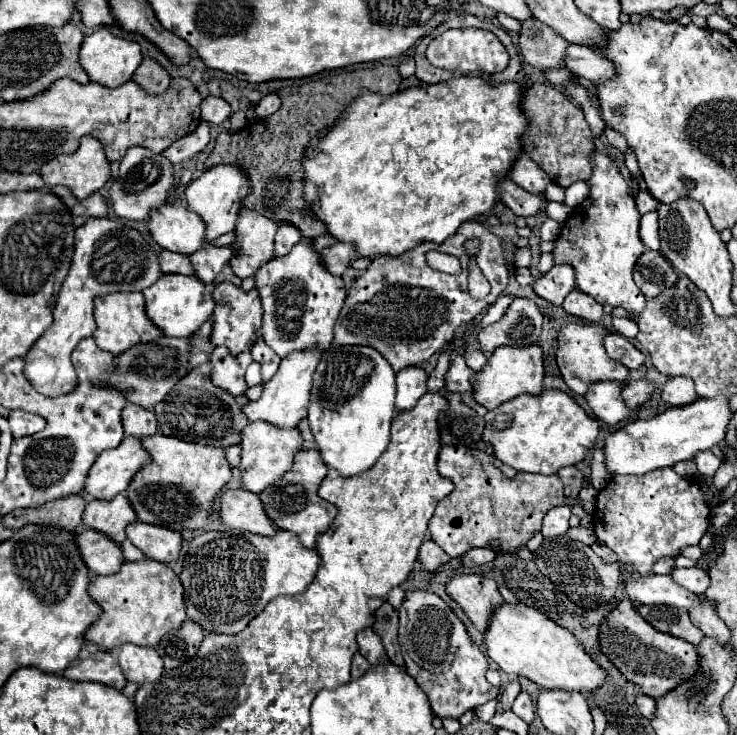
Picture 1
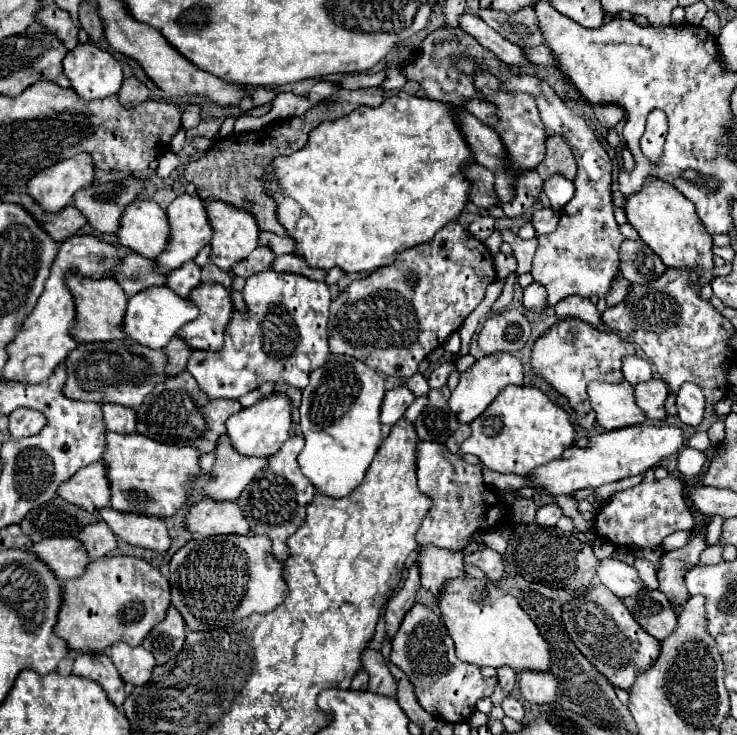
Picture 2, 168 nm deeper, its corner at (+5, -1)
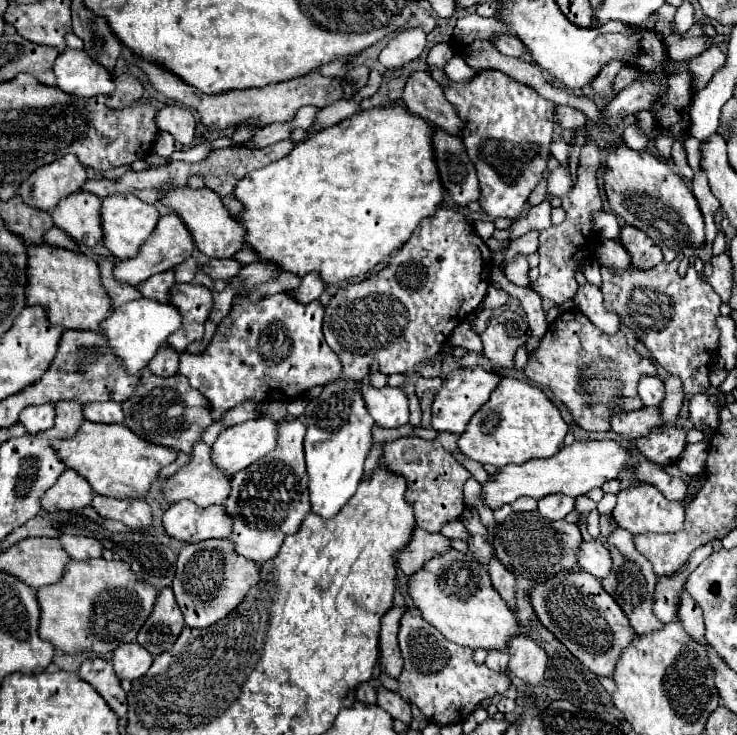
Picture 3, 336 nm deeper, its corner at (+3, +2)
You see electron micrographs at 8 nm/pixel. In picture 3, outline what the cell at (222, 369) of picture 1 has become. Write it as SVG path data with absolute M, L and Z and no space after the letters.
M276 293L272 297L264 297L258 303L250 303L244 295L238 295L228 317L224 317L222 323L218 325L216 335L212 337L206 351L200 355L182 353L178 371L188 379L188 383L194 389L198 389L210 401L214 421L222 421L226 411L246 401L262 403L270 391L268 379L276 381L278 391L284 397L288 397L288 401L302 397L310 387L328 385L330 381L336 381L342 371L336 353L326 345L322 337L322 317L324 317L324 307L318 301L302 305L294 301L288 293Z

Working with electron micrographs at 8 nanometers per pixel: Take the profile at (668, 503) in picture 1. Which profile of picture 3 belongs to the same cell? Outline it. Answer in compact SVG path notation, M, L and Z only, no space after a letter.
M632 485L626 491L620 491L612 517L618 523L618 527L630 531L632 535L636 533L674 533L684 527L682 501L668 501L652 485Z

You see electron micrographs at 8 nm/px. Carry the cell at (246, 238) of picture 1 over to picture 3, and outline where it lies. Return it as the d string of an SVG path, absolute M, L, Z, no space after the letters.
M178 187L164 191L158 197L172 213L178 213L186 229L190 229L190 235L196 241L196 247L208 255L210 259L222 259L222 257L232 257L236 251L244 247L244 229L242 225L230 217L222 201L218 199L216 193L212 193L208 187L202 189L190 189L190 187Z

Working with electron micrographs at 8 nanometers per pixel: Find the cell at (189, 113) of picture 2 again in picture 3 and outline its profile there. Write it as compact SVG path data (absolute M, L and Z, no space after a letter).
M166 105L166 107L158 109L154 119L156 119L156 125L160 131L170 133L184 147L188 147L192 143L196 121L194 121L194 115L190 109L178 107L178 105Z

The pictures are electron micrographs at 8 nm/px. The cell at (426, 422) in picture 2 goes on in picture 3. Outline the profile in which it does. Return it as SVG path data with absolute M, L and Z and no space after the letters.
M420 377L416 381L416 395L420 399L420 407L422 407L422 427L430 427L430 403L434 399L434 395L438 393L438 389L442 387L442 379L434 377L434 379L424 379Z

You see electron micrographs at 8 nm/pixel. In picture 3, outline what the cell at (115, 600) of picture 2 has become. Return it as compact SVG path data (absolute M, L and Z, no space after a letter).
M102 557L70 561L62 571L60 583L46 585L36 591L42 609L38 635L44 641L50 641L54 649L68 655L82 651L106 655L112 653L118 645L134 641L158 595L158 589L136 577L126 563L116 559L106 561Z

